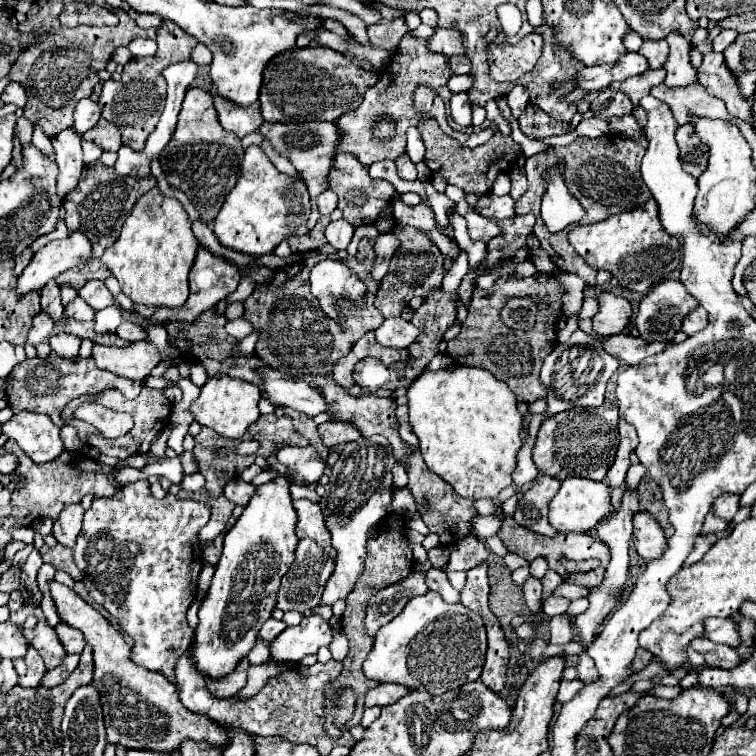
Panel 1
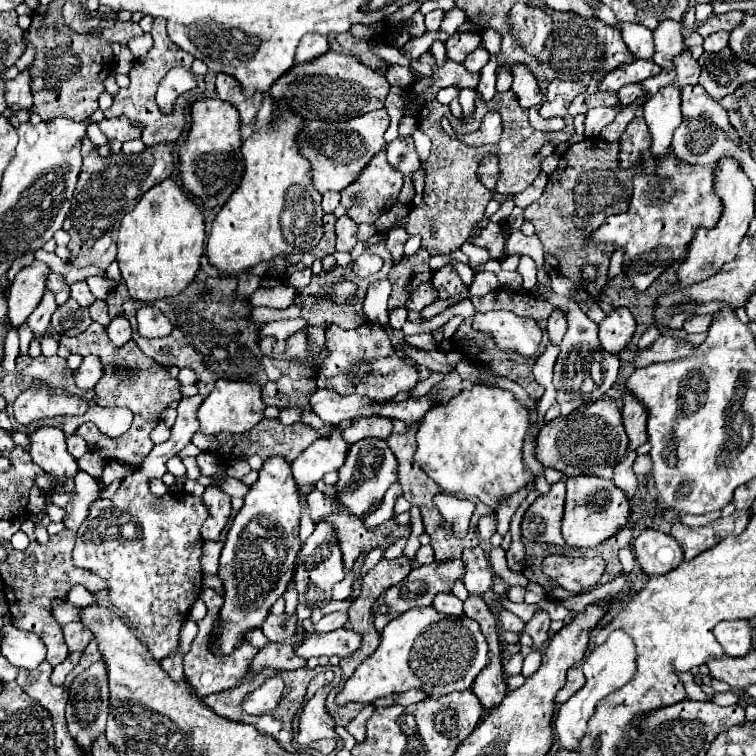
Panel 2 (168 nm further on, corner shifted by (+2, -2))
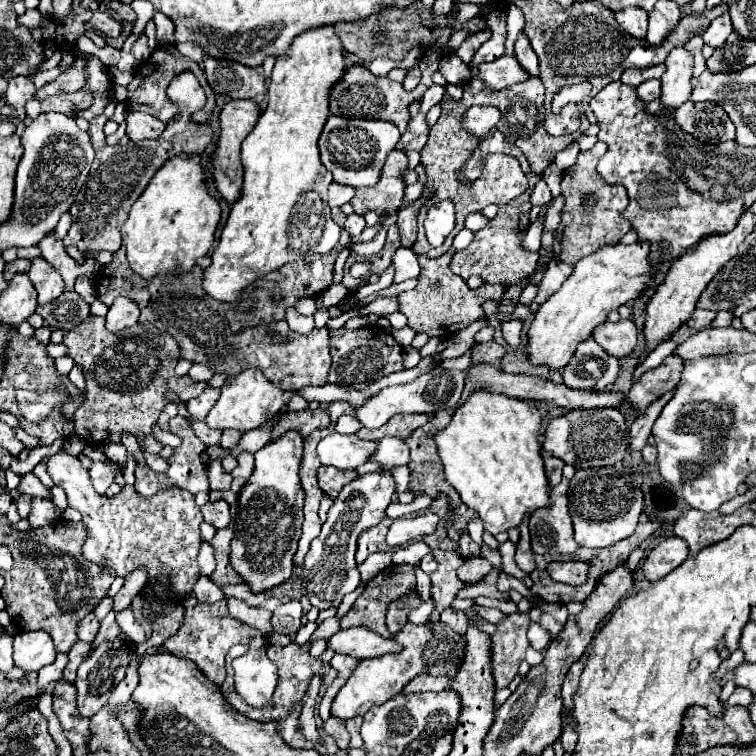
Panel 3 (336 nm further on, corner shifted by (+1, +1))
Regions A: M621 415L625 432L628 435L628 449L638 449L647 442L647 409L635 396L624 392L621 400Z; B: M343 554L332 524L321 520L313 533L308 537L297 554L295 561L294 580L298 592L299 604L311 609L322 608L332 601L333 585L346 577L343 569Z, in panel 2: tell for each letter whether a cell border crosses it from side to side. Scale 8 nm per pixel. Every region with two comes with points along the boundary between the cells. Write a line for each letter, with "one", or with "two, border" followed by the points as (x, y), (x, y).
A: one
B: one

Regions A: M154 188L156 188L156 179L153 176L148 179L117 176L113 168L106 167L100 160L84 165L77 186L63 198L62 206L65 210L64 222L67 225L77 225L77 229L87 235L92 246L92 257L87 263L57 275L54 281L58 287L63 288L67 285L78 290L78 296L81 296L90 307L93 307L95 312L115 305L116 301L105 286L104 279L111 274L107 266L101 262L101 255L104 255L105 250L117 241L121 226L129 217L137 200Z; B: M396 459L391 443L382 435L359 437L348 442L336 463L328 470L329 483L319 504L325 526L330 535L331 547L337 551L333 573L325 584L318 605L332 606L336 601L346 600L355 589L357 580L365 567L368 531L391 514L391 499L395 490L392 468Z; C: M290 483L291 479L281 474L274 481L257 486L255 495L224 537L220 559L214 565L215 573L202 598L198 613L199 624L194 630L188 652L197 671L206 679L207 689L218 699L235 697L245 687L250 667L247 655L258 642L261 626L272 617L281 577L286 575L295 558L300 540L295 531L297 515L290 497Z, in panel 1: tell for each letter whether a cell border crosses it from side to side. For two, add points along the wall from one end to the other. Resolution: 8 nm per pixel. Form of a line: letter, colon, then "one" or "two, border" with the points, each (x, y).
A: two, border (103, 280), (89, 279), (77, 289)
B: one
C: two, border (246, 657), (226, 675), (217, 680), (206, 680)

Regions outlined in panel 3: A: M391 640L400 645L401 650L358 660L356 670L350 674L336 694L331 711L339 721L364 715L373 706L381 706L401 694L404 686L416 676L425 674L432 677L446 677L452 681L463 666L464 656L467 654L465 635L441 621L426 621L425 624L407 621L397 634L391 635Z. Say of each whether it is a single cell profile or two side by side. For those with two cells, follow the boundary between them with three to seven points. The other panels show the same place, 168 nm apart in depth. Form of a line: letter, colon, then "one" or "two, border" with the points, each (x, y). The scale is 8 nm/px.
A: one

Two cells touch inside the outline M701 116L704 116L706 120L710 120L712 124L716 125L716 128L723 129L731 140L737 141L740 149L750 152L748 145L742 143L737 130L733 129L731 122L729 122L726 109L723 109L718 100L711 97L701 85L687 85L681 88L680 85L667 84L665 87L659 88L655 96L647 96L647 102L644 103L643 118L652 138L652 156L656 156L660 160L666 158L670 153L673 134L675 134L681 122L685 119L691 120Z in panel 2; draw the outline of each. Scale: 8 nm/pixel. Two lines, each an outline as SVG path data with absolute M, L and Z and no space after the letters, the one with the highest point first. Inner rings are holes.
M667 84L665 87L659 88L655 96L647 96L647 102L644 103L643 118L652 138L652 156L656 156L656 158L660 160L666 158L670 153L673 134L675 134L681 122L685 120L680 104L681 90L680 85Z
M701 85L684 86L680 94L680 104L683 112L683 117L686 120L700 118L704 116L706 120L710 120L716 128L724 130L724 133L737 141L739 148L745 152L750 152L746 143L742 143L737 130L733 129L729 122L726 109L716 100Z

